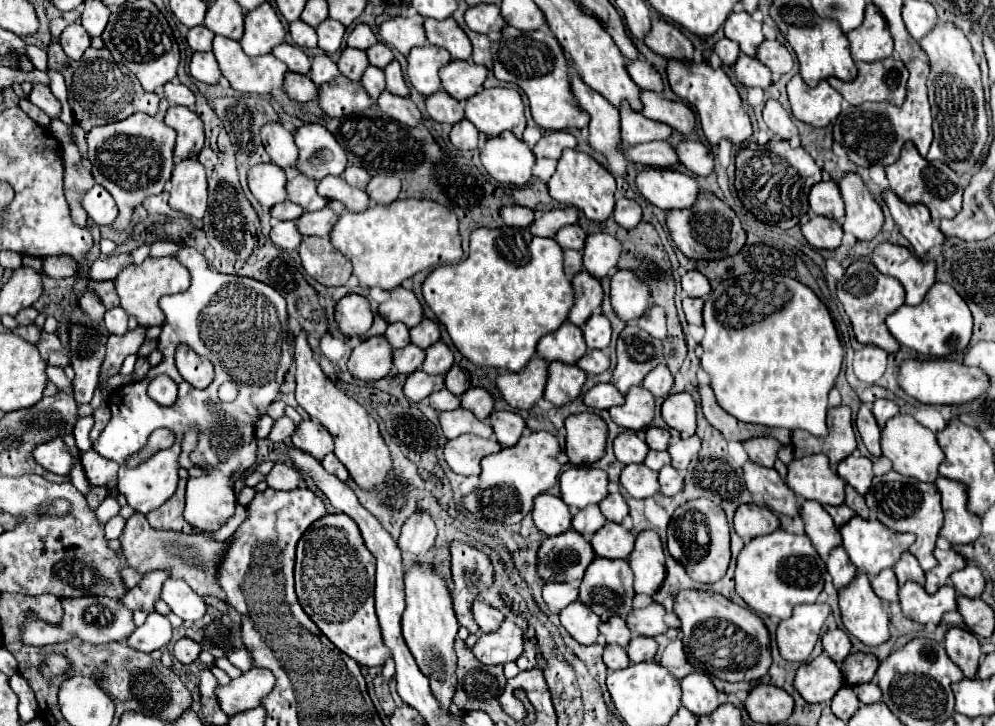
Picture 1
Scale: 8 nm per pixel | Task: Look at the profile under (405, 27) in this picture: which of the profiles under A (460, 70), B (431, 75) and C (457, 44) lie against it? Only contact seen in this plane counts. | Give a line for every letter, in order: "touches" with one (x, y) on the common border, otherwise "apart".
A: apart
B: touches (416, 46)
C: touches (425, 31)

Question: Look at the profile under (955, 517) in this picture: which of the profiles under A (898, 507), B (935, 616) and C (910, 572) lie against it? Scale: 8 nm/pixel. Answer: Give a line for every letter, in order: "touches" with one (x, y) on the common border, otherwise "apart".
A: touches (940, 506)
B: apart
C: apart

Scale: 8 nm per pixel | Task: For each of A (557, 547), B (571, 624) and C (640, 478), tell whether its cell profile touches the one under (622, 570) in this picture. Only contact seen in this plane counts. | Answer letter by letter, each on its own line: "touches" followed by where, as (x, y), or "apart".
A: touches (585, 570)
B: touches (591, 609)
C: apart

